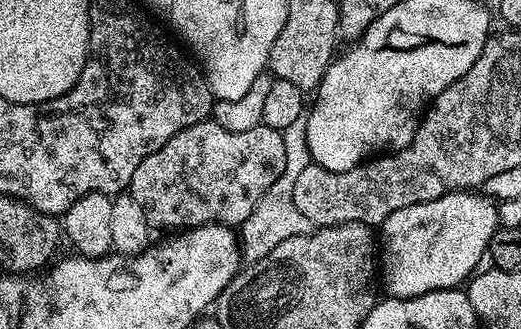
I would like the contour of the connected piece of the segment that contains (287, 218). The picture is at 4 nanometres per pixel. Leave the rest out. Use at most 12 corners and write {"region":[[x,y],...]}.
{"region":[[305,115],[282,131],[283,172],[239,228],[242,258],[261,260],[313,229],[294,201],[312,162]]}

